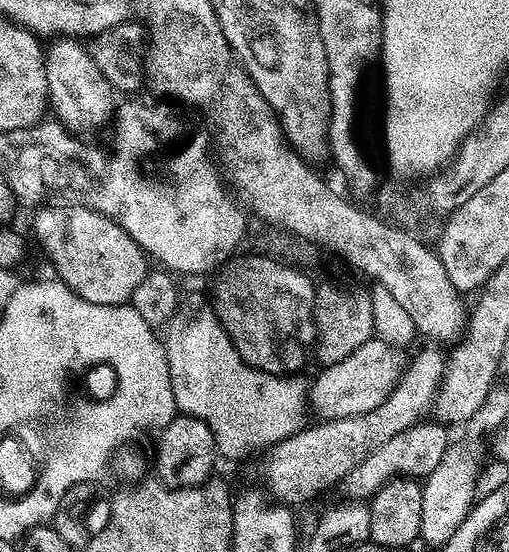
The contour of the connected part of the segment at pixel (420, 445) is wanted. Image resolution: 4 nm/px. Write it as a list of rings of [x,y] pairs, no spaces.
[[[423,421],[405,429],[389,441],[385,441],[385,445],[381,445],[381,449],[373,449],[373,453],[369,457],[365,457],[365,461],[361,461],[361,465],[357,469],[353,469],[345,480],[345,488],[347,487],[348,493],[351,494],[350,498],[355,501],[367,501],[379,492],[390,479],[406,477],[419,481],[431,475],[433,469],[437,469],[437,465],[441,465],[449,446],[449,440],[447,440],[448,428],[446,426],[437,421],[430,422]]]

